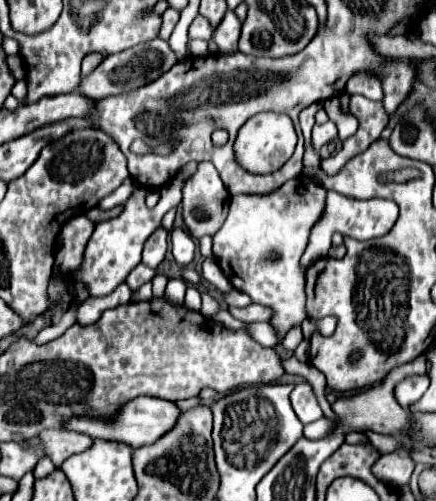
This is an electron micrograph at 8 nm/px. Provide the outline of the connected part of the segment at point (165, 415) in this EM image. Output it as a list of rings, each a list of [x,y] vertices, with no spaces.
[[[136,397],[130,403],[126,403],[122,407],[122,411],[118,413],[118,417],[114,421],[100,421],[100,419],[88,419],[88,417],[74,417],[70,421],[64,423],[64,429],[68,431],[80,431],[86,433],[90,437],[98,437],[98,439],[110,439],[110,441],[122,441],[134,449],[144,447],[154,443],[154,439],[166,435],[166,431],[170,431],[170,427],[174,427],[174,423],[178,423],[178,415],[182,411],[178,409],[176,403],[166,401],[166,399],[158,399],[158,397]]]

